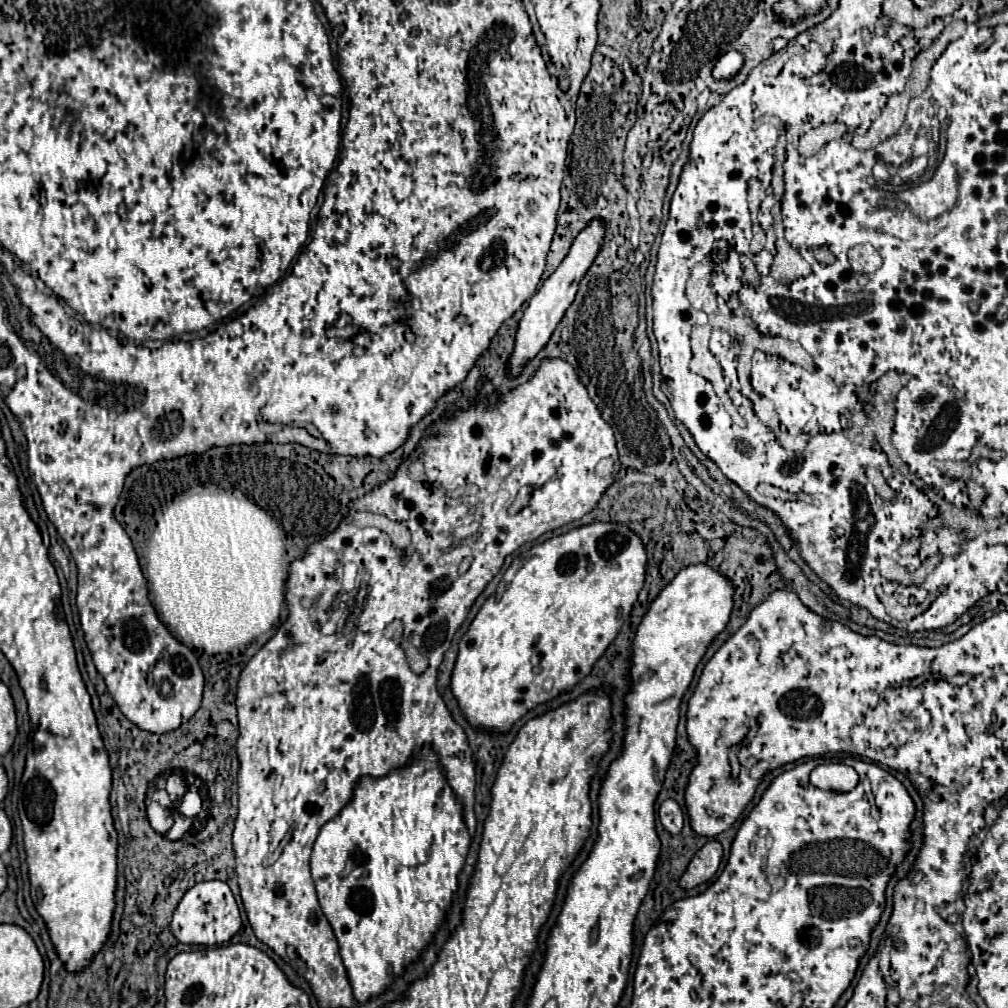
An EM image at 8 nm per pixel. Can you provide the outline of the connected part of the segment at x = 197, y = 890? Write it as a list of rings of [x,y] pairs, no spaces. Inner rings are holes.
[[[212,880],[212,882],[200,882],[184,894],[184,898],[180,900],[180,904],[174,912],[170,926],[172,926],[172,932],[178,942],[212,946],[212,944],[228,942],[240,930],[242,920],[240,920],[238,904],[232,896],[232,890],[228,888],[228,884],[220,882],[220,880]]]

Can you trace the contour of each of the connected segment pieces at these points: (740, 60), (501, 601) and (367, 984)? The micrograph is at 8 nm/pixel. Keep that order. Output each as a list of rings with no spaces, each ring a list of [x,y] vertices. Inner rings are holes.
[[[738,50],[724,52],[712,68],[712,76],[716,80],[732,80],[744,66],[744,56]]]
[[[594,522],[588,526],[580,526],[574,528],[562,536],[554,536],[542,544],[532,546],[528,552],[520,554],[518,558],[514,558],[512,566],[504,572],[496,592],[484,602],[484,606],[478,610],[476,618],[472,620],[472,624],[468,626],[468,632],[462,636],[460,644],[458,644],[458,658],[452,670],[452,694],[460,706],[462,716],[466,716],[466,720],[470,720],[470,724],[474,724],[474,728],[494,728],[494,732],[510,732],[510,728],[524,716],[528,714],[532,708],[546,704],[548,700],[554,700],[556,696],[560,696],[562,692],[570,692],[576,688],[576,684],[586,678],[592,670],[592,666],[596,664],[596,660],[604,654],[604,650],[608,648],[608,644],[616,638],[618,630],[622,628],[624,620],[630,616],[630,610],[638,598],[638,592],[644,584],[646,578],[646,552],[644,546],[640,542],[640,538],[630,532],[626,526],[622,524],[604,524],[604,522]],[[552,680],[554,686],[552,690],[544,690],[544,682]]]
[[[426,748],[416,756],[412,766],[394,770],[386,778],[364,776],[350,804],[322,826],[312,850],[312,878],[320,908],[338,940],[358,1004],[384,994],[404,974],[406,966],[416,962],[428,944],[432,944],[456,900],[458,874],[464,866],[468,846],[470,836],[462,820],[462,806],[446,784],[436,754]]]

